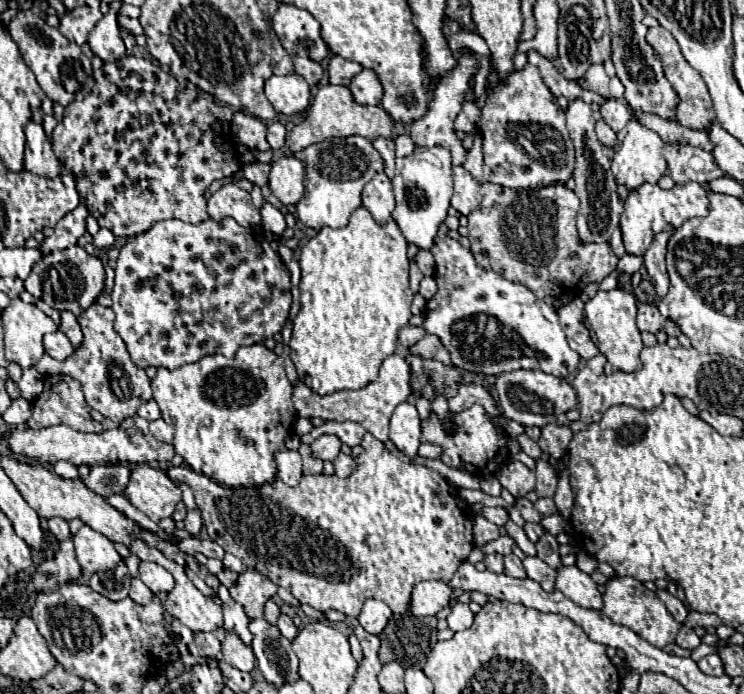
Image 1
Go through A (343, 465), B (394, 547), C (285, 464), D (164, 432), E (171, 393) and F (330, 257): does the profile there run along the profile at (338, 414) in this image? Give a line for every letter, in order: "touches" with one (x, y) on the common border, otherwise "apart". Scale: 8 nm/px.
A: apart
B: touches (376, 438)
C: apart
D: apart
E: touches (292, 401)
F: touches (346, 389)

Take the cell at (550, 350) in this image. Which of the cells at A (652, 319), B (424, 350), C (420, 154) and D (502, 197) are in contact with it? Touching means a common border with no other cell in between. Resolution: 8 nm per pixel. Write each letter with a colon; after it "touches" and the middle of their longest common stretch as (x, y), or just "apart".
A: apart
B: touches (443, 346)
C: touches (434, 242)
D: touches (511, 280)

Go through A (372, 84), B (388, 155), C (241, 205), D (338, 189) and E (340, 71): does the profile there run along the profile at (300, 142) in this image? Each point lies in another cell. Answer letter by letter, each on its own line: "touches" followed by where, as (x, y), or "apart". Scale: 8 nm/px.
A: touches (359, 103)
B: touches (382, 137)
C: apart
D: touches (336, 137)
E: touches (339, 84)

